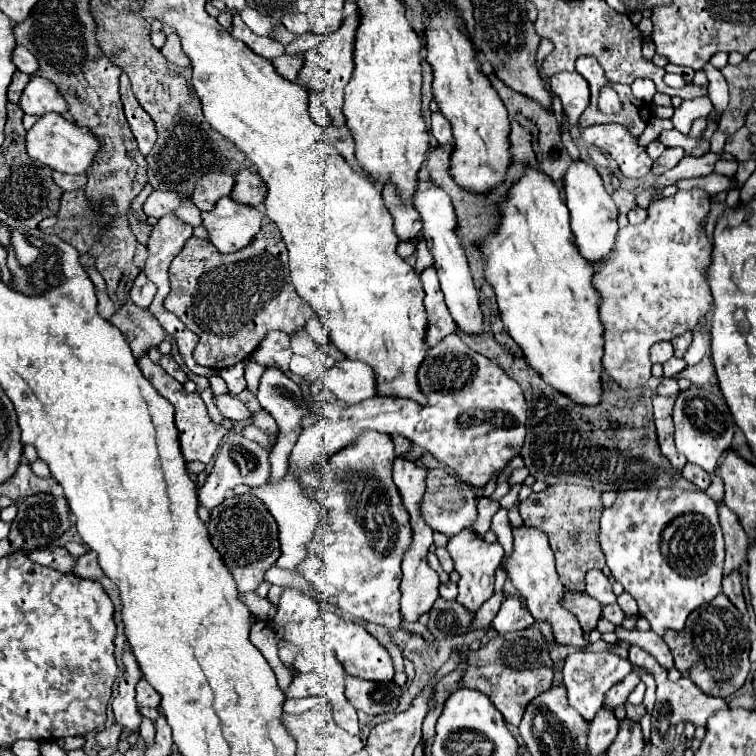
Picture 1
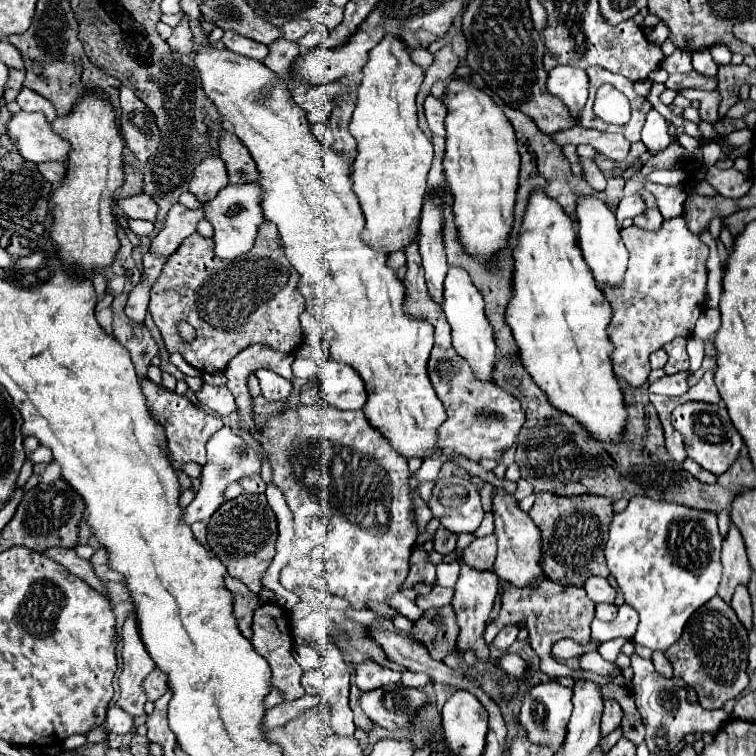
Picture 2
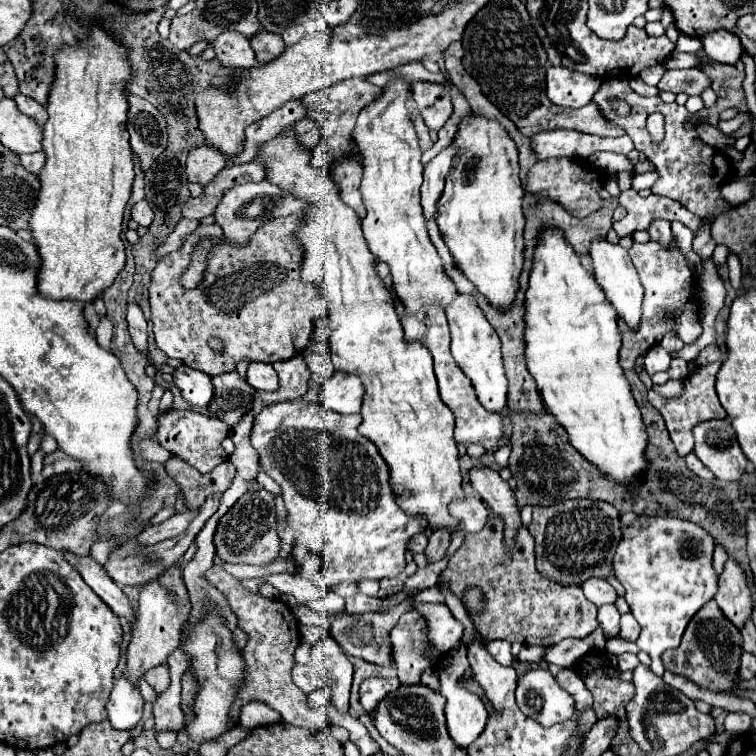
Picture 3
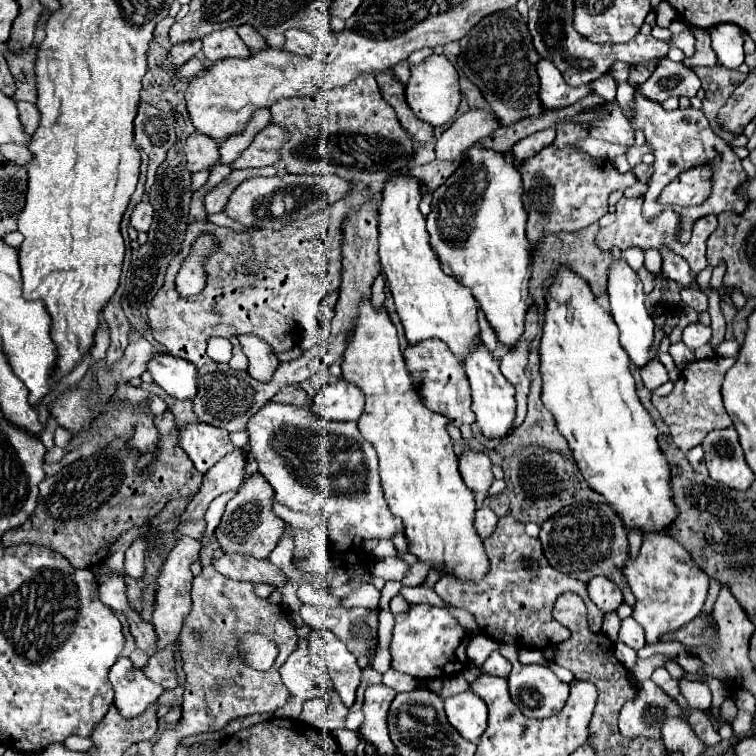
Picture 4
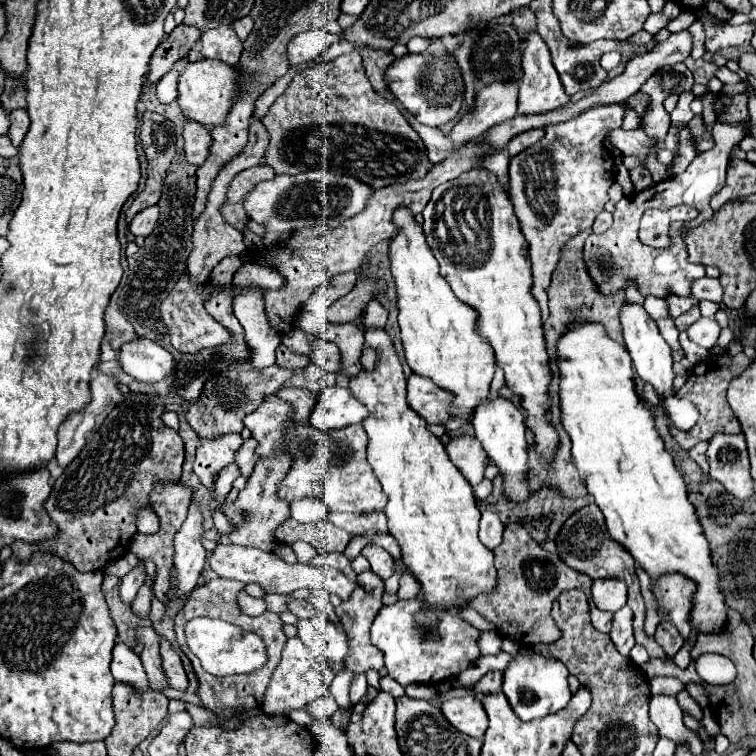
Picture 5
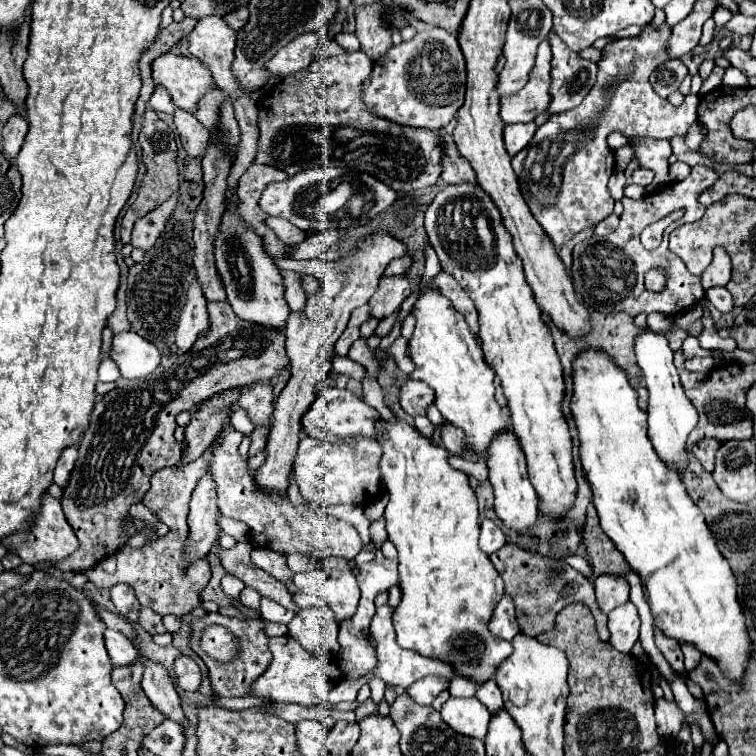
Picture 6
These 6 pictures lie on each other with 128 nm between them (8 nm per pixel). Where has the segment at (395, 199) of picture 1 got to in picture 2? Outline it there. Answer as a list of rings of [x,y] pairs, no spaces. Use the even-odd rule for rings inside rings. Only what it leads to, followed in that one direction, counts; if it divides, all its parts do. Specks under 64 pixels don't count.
[[[408,244],[404,248],[408,258],[408,272],[404,278],[406,284],[406,310],[410,314],[426,318],[434,326],[434,350],[428,360],[428,376],[436,390],[436,396],[442,400],[446,408],[444,426],[440,426],[436,444],[442,450],[454,450],[468,460],[480,462],[484,458],[500,460],[502,454],[514,444],[518,432],[524,424],[524,408],[520,400],[500,388],[494,380],[476,380],[472,368],[462,356],[456,356],[450,340],[450,328],[446,322],[444,312],[430,300],[426,284],[424,284],[424,268],[420,260],[420,246]]]

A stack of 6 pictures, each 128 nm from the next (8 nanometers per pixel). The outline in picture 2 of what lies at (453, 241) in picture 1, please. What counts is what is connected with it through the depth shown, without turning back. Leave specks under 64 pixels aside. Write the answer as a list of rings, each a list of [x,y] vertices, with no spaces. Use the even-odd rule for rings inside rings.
[[[450,266],[446,280],[444,280],[444,306],[442,306],[446,320],[452,328],[452,344],[456,352],[468,360],[470,368],[480,380],[492,380],[492,368],[496,362],[496,344],[494,344],[494,330],[484,314],[484,298],[478,288],[472,284],[468,272],[460,266]]]

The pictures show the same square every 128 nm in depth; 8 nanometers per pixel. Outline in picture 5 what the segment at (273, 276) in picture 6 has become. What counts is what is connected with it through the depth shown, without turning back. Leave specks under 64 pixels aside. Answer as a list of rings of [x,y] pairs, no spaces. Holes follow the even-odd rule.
[[[244,288],[240,296],[234,296],[234,314],[244,328],[244,342],[250,350],[250,366],[254,370],[272,366],[276,362],[276,348],[282,342],[282,336],[268,330],[260,288]]]

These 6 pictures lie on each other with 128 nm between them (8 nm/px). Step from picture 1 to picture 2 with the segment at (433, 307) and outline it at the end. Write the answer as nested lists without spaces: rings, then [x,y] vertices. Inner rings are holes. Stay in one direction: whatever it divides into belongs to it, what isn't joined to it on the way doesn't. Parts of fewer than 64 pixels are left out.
[[[426,200],[420,218],[420,254],[426,270],[426,286],[428,294],[436,304],[442,306],[442,286],[444,276],[448,272],[448,264],[444,258],[444,246],[440,238],[442,230],[442,210],[438,200]]]

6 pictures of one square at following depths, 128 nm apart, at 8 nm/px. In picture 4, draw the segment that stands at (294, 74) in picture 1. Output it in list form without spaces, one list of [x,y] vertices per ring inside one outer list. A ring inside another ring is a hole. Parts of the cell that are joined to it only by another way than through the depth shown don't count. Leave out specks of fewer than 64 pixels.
[[[244,24],[238,28],[238,34],[240,38],[246,42],[246,46],[252,50],[252,52],[260,52],[260,50],[268,50],[268,44],[266,40],[250,26],[250,24]]]

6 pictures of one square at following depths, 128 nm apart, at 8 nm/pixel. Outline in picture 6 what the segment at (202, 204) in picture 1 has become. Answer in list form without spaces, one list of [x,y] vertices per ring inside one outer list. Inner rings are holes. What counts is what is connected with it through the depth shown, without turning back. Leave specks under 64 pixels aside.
[[[176,108],[176,112],[174,112],[174,124],[180,132],[180,142],[182,142],[184,150],[192,158],[202,158],[208,148],[210,130],[204,128],[194,114],[180,110],[180,108]]]

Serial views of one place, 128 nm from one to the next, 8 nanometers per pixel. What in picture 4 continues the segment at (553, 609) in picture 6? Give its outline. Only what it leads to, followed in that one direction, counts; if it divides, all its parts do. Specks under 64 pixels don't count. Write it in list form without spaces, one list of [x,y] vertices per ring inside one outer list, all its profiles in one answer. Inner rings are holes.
[[[512,516],[500,518],[492,536],[484,538],[482,544],[490,560],[490,572],[484,576],[484,580],[480,580],[480,584],[468,584],[468,580],[442,576],[434,586],[436,594],[444,602],[468,610],[476,618],[482,634],[490,636],[498,644],[512,644],[516,648],[532,650],[544,650],[568,640],[568,636],[556,636],[556,620],[552,618],[556,596],[564,592],[576,592],[584,600],[588,608],[588,628],[592,628],[592,632],[600,632],[604,612],[588,598],[586,584],[556,572],[546,562],[536,538],[530,538],[524,532],[522,522],[514,520]]]

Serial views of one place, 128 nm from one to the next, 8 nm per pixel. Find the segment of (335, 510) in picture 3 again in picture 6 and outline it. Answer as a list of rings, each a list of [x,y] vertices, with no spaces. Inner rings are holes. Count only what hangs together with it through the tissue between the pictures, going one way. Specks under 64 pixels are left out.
[[[256,384],[242,392],[240,396],[240,408],[248,412],[248,418],[256,428],[270,428],[272,426],[272,386],[270,384]],[[302,436],[294,464],[294,480],[300,488],[300,494],[310,502],[322,506],[336,506],[336,504],[368,506],[382,492],[378,470],[380,454],[382,448],[376,440],[358,440],[352,444],[346,442],[324,444],[312,440],[310,436]]]

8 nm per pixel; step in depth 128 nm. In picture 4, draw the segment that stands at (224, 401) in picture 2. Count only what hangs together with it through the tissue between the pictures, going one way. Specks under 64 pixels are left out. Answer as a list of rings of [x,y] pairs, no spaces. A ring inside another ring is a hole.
[[[160,354],[148,364],[154,382],[160,384],[170,396],[178,400],[192,400],[198,388],[198,368],[182,358]]]

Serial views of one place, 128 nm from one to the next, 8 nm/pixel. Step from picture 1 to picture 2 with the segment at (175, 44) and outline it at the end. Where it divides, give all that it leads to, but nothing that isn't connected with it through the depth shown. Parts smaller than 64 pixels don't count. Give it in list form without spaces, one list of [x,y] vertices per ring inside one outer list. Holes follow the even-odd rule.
[[[184,16],[182,22],[174,28],[174,34],[168,38],[168,46],[174,50],[174,52],[180,52],[180,54],[190,54],[194,44],[192,44],[192,32],[190,32],[190,26],[188,26],[188,18]]]

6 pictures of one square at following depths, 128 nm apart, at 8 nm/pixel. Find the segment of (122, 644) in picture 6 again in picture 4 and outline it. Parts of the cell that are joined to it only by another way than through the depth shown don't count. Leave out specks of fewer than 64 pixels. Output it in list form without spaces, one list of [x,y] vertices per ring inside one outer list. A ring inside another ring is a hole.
[[[118,658],[110,668],[110,682],[114,686],[114,706],[120,710],[124,720],[140,716],[162,692],[164,688],[152,684],[142,670],[134,670],[128,658]]]

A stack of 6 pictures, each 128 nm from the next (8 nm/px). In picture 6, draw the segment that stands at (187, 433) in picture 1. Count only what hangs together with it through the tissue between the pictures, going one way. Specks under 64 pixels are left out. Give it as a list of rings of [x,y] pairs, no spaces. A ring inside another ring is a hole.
[[[230,428],[228,432],[224,432],[224,436],[218,440],[218,444],[212,450],[208,474],[216,484],[220,512],[228,518],[246,522],[250,528],[250,540],[256,546],[270,548],[284,556],[292,552],[304,552],[318,560],[326,560],[330,556],[356,558],[356,554],[360,552],[360,536],[354,526],[334,516],[328,516],[322,506],[312,504],[312,508],[294,510],[288,502],[288,496],[280,498],[280,496],[268,496],[264,492],[258,492],[252,474],[246,470],[246,462],[238,454],[240,442],[242,442],[242,432]]]

